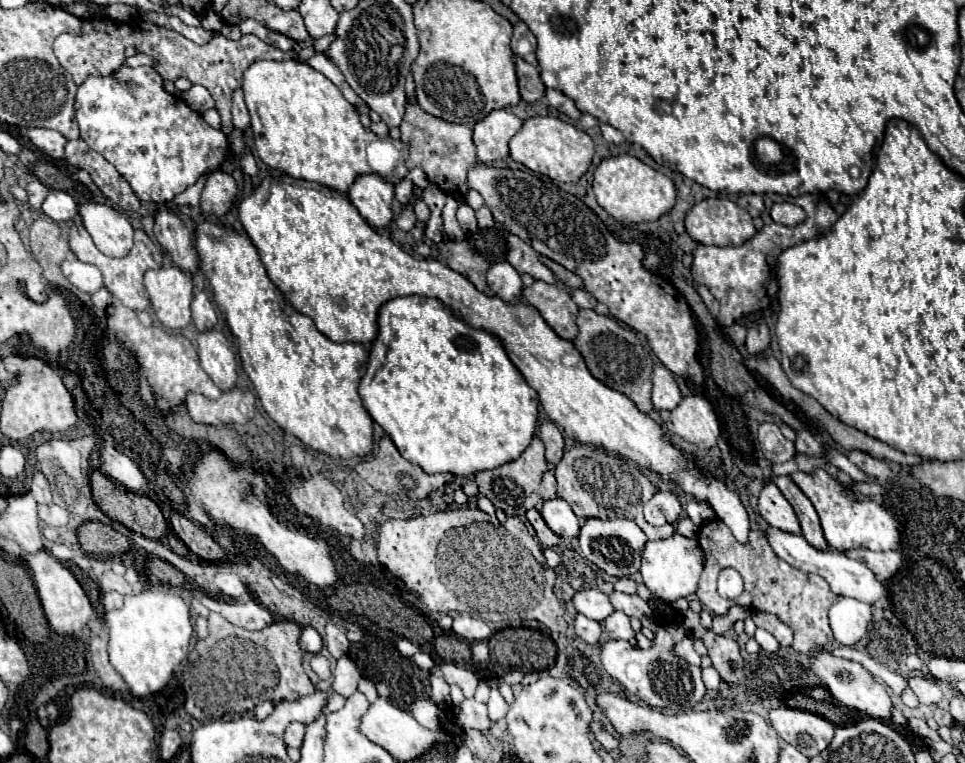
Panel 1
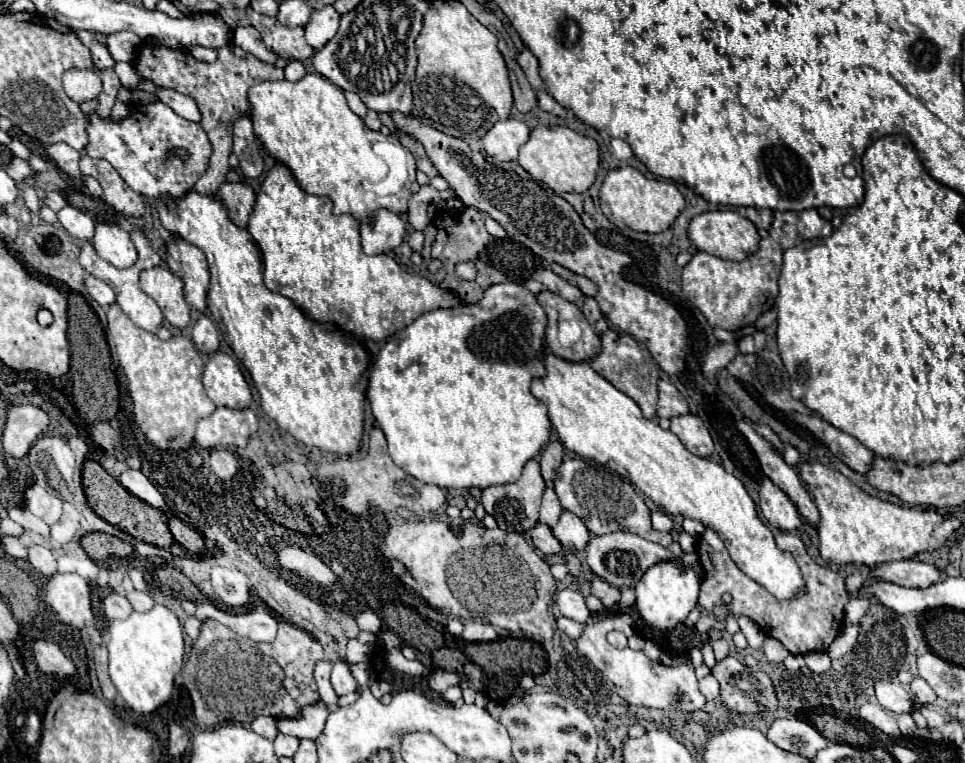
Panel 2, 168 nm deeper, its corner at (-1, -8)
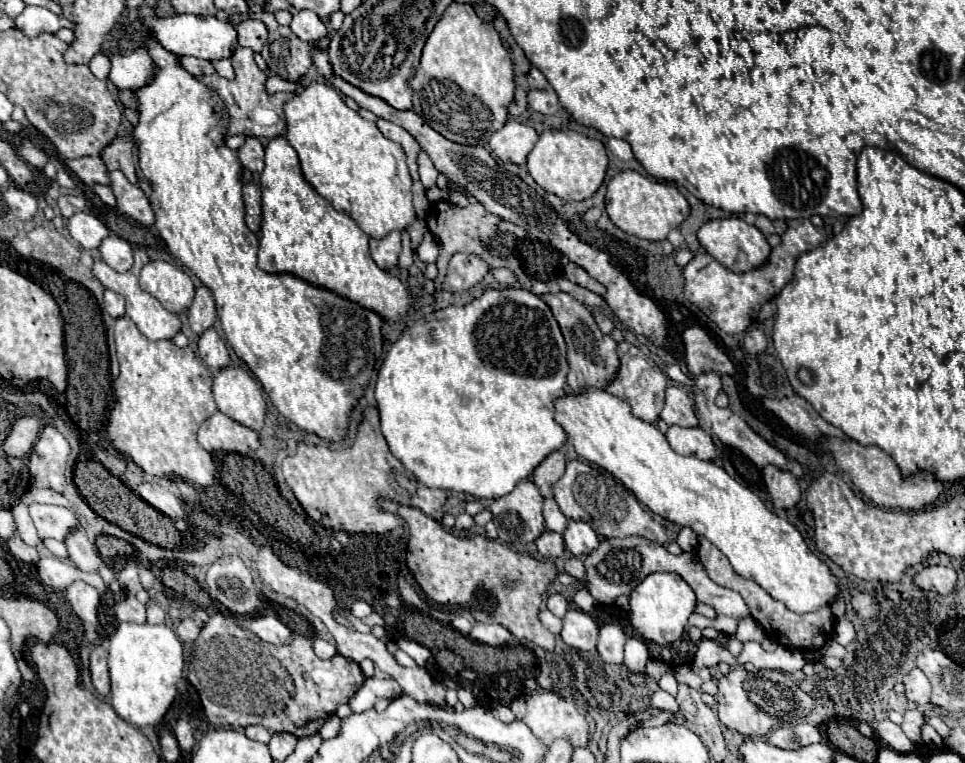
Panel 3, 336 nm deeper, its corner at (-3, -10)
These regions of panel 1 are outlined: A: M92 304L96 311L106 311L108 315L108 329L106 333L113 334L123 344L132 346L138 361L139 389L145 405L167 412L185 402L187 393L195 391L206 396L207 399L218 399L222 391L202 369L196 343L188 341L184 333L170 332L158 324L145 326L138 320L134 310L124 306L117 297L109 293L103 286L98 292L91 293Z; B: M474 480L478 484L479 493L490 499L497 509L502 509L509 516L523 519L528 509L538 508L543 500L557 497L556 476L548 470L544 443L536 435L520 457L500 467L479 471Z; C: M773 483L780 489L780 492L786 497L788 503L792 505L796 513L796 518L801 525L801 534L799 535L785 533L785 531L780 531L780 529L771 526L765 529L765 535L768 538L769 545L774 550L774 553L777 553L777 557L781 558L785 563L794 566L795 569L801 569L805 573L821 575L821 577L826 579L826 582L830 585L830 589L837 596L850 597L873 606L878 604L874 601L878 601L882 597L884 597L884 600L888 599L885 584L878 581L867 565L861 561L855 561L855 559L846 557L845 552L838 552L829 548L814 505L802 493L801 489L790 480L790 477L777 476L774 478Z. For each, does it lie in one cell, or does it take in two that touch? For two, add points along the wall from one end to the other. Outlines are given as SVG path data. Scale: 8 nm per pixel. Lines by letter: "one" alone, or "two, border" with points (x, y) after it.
A: one
B: two, border (548, 471), (541, 477), (538, 486), (538, 494), (543, 499)
C: two, border (800, 534), (815, 548), (829, 550)

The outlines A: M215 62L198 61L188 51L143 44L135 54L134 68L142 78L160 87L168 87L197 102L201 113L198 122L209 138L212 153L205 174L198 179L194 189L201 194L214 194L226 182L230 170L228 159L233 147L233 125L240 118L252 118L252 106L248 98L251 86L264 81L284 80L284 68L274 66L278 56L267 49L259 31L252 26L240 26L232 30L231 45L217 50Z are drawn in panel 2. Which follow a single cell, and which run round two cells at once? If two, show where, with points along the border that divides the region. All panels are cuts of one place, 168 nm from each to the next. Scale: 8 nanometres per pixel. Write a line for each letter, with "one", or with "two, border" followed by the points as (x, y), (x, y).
A: two, border (231, 44), (236, 44), (260, 60), (273, 65)

